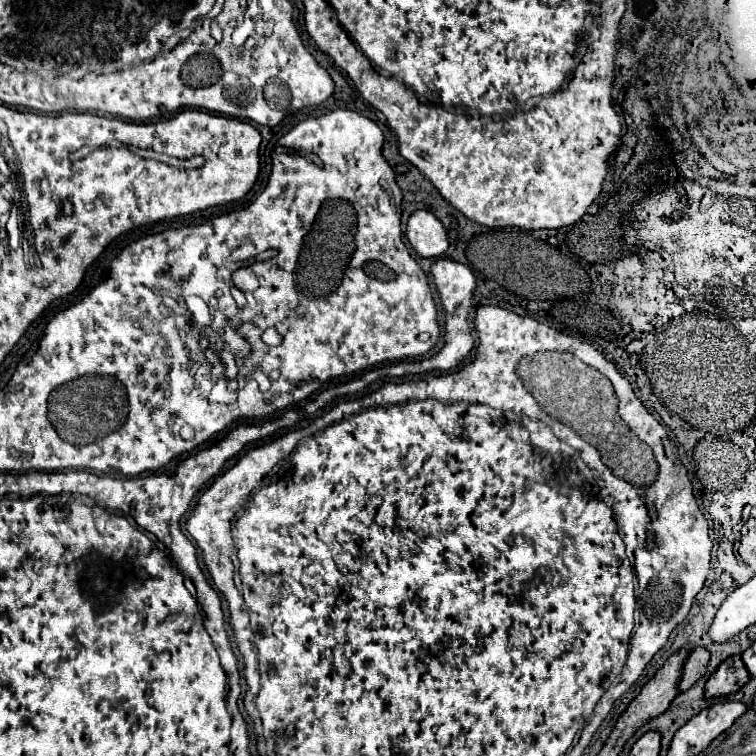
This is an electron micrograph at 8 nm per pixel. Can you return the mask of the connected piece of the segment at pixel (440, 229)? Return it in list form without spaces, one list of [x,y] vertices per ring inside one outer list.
[[[424,209],[410,215],[406,239],[420,257],[440,257],[448,249],[448,235],[444,225]]]

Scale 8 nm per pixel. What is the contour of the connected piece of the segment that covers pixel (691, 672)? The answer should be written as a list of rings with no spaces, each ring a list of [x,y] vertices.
[[[696,647],[688,653],[686,661],[684,661],[684,671],[680,675],[680,685],[678,685],[678,693],[684,693],[688,691],[704,673],[706,673],[706,667],[708,667],[708,659],[710,659],[710,653],[702,647]]]

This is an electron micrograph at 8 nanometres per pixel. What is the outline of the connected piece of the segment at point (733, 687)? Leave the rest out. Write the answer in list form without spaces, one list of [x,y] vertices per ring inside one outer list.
[[[740,655],[726,659],[706,681],[706,691],[704,697],[712,699],[712,697],[722,697],[722,695],[730,695],[736,693],[738,689],[742,689],[746,685],[746,681],[750,679]]]

